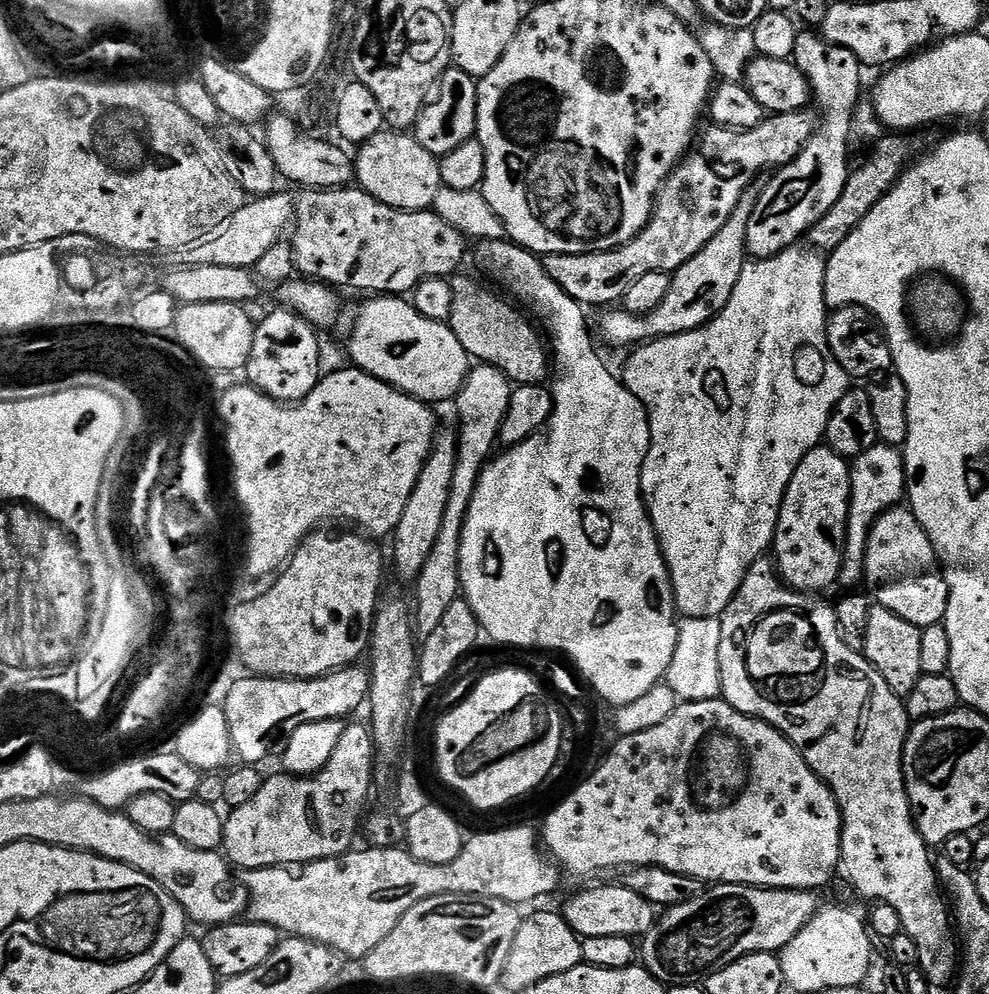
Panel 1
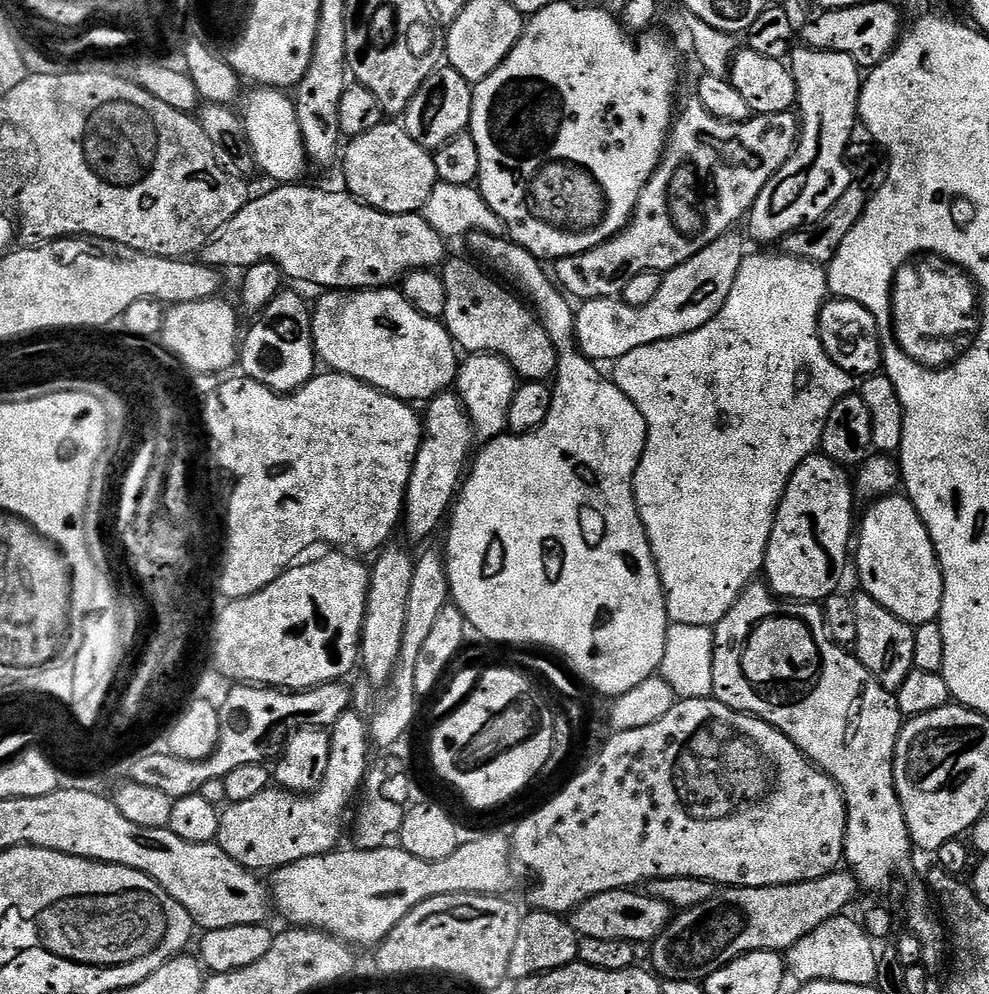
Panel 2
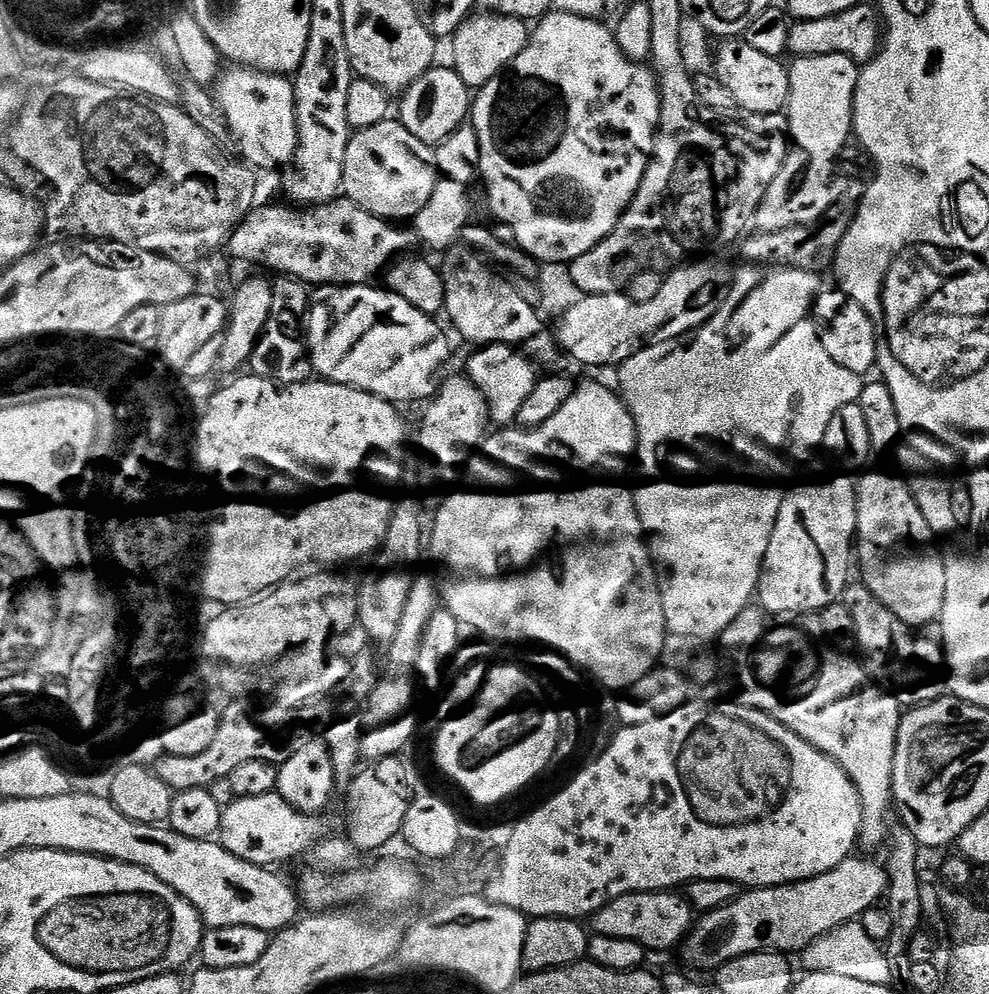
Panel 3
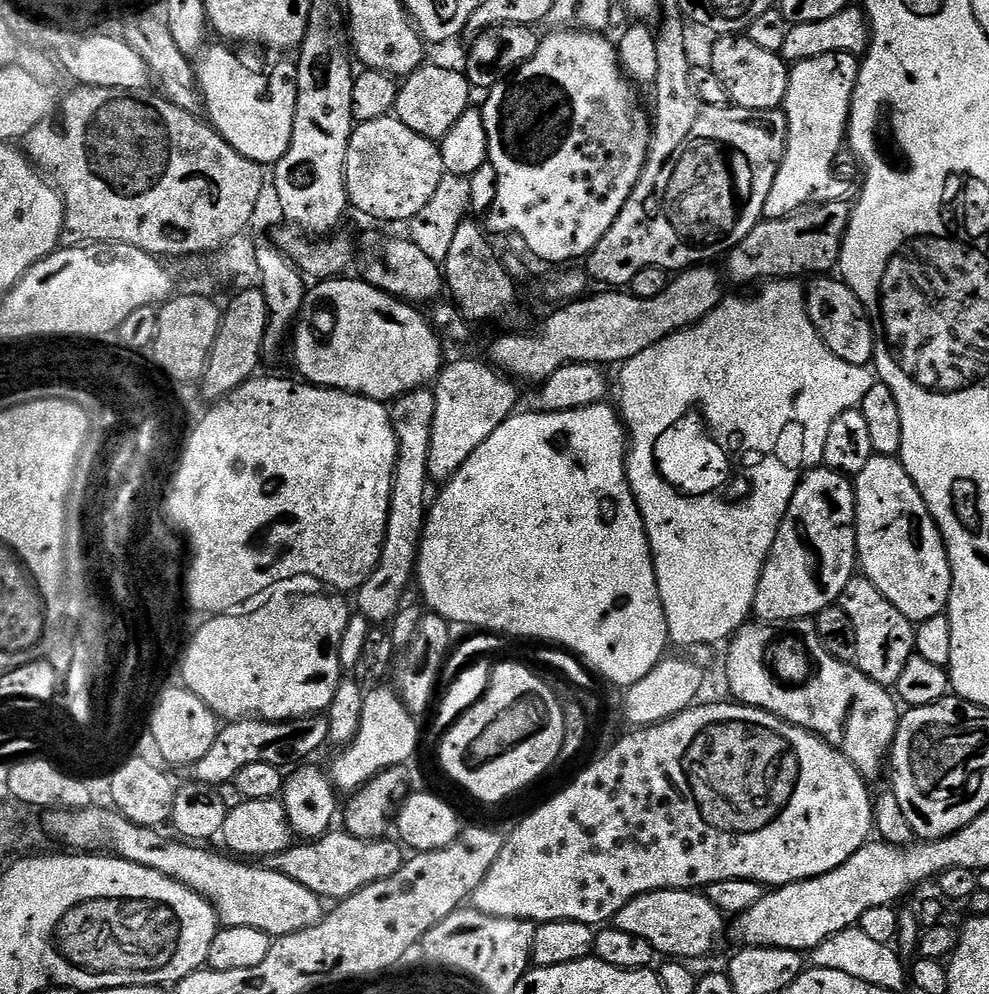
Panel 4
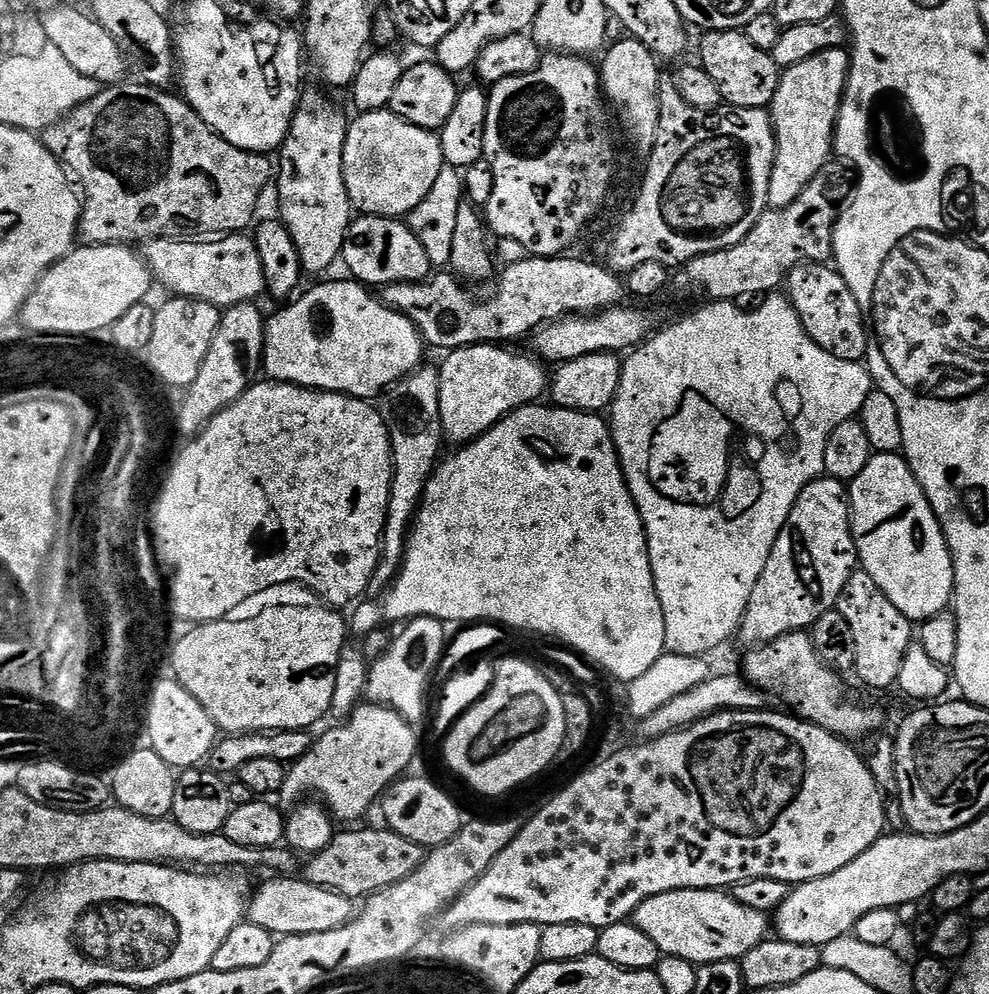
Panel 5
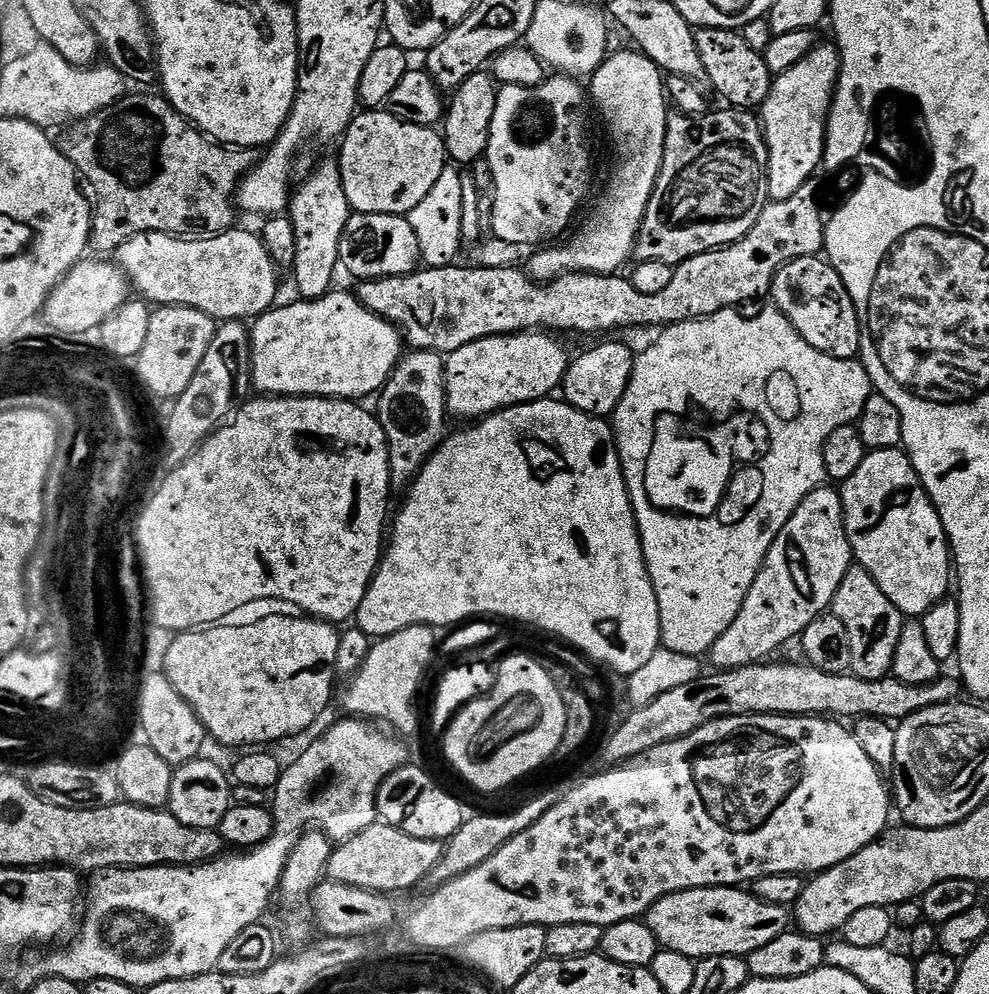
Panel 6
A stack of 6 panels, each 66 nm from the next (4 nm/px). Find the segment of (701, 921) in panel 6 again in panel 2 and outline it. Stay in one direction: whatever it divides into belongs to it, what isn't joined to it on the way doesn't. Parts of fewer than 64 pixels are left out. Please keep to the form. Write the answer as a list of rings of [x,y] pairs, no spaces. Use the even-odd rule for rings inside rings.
[[[619,888],[613,892],[603,892],[592,896],[571,913],[570,923],[581,938],[614,938],[633,942],[651,942],[664,933],[668,922],[674,916],[673,909],[661,900],[654,899],[640,890]]]

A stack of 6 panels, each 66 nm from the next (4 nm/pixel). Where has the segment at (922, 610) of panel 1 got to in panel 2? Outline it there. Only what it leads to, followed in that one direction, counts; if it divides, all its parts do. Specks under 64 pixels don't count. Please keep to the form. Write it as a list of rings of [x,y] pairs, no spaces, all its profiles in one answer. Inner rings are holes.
[[[904,494],[881,496],[871,505],[872,508],[858,524],[858,543],[854,548],[854,568],[860,571],[860,584],[865,593],[873,596],[879,604],[886,606],[907,624],[919,626],[931,624],[939,617],[944,593],[944,576],[940,573],[940,563],[928,533],[928,527],[922,522],[918,510]]]

